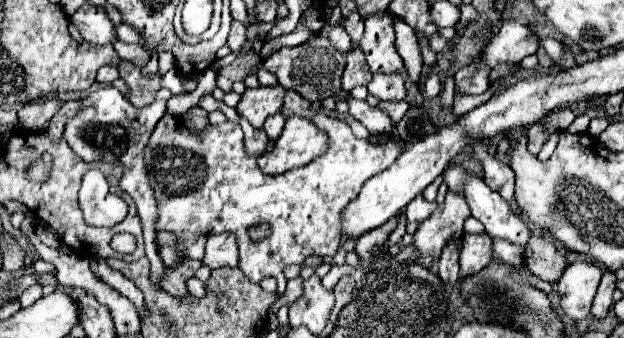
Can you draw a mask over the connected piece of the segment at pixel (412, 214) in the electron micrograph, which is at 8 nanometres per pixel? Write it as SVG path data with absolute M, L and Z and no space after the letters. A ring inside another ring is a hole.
M418 194L408 206L406 206L406 218L408 222L422 222L426 220L434 210L436 210L436 202L428 202L424 200L422 194Z

